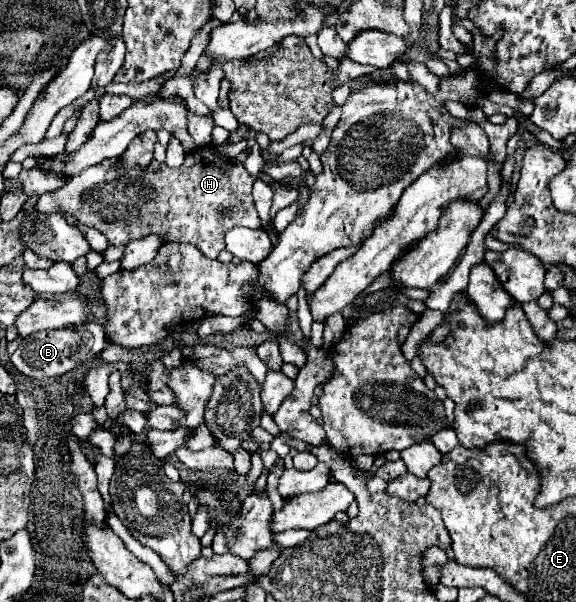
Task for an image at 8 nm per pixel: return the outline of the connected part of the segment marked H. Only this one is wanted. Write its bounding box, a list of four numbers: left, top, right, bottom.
[35,144,261,258]

